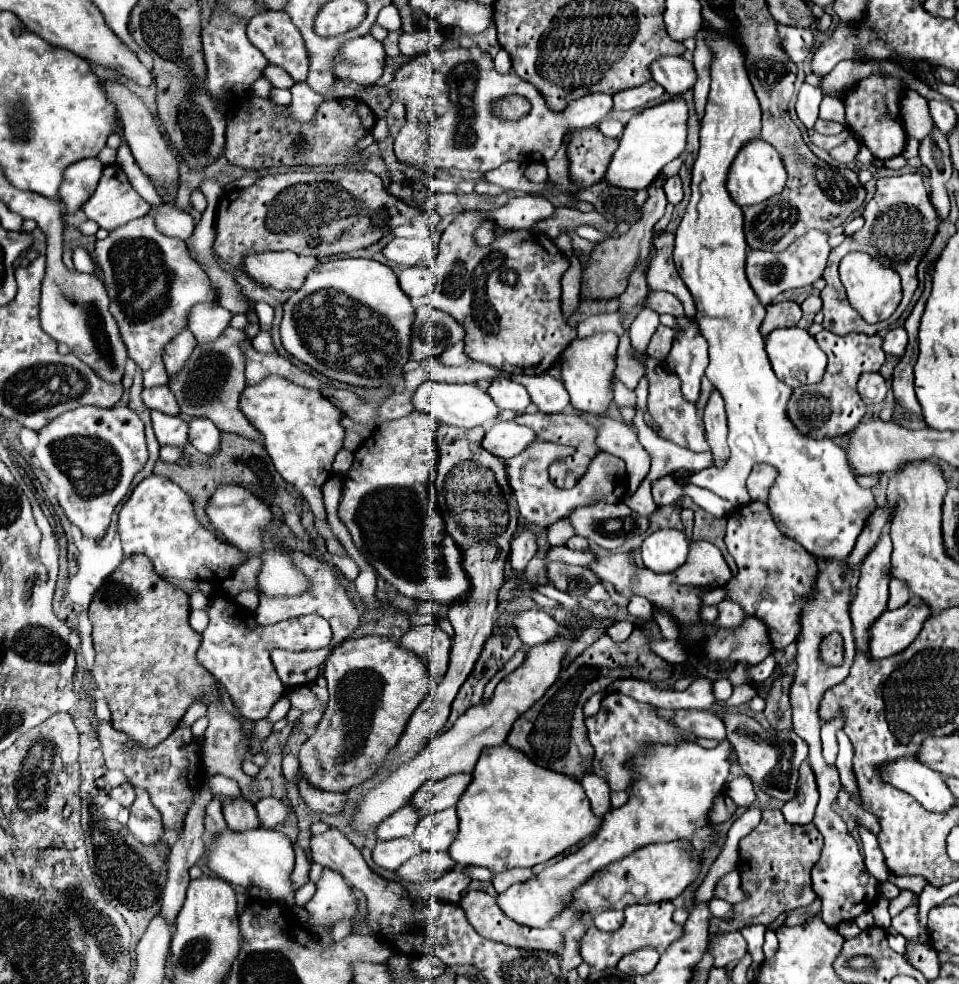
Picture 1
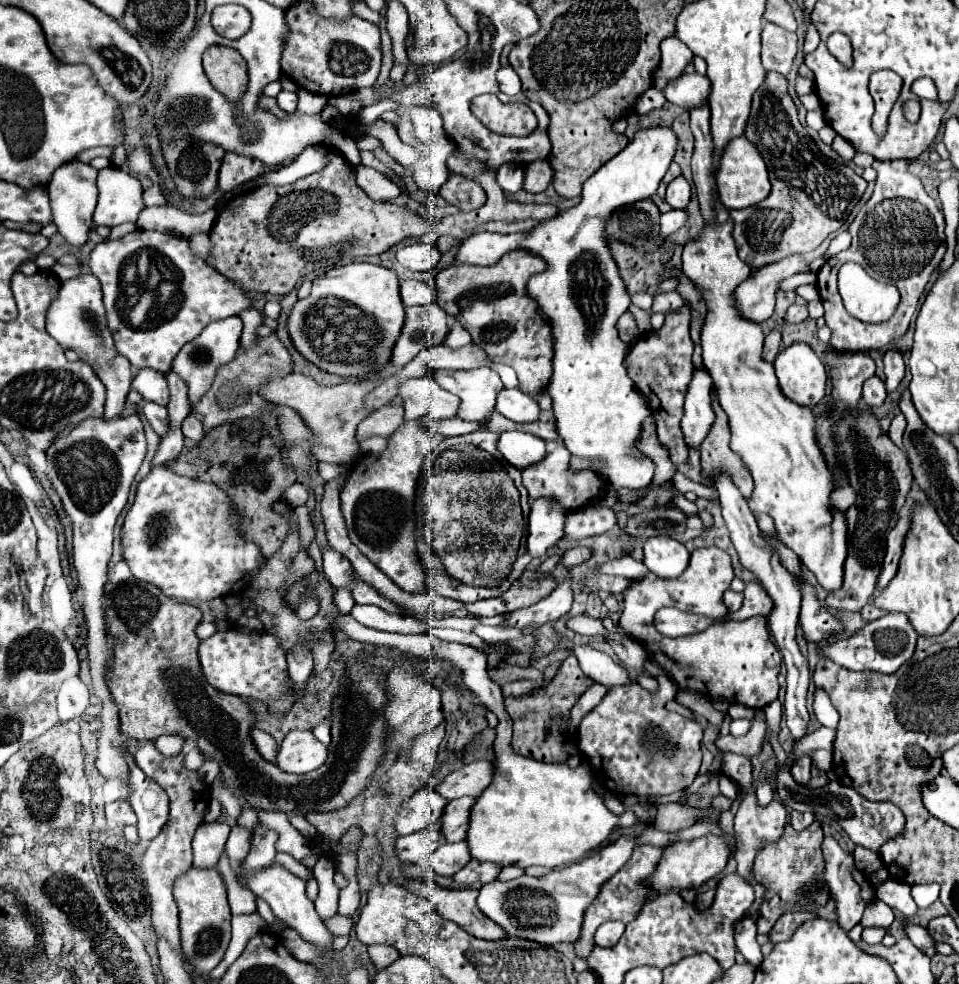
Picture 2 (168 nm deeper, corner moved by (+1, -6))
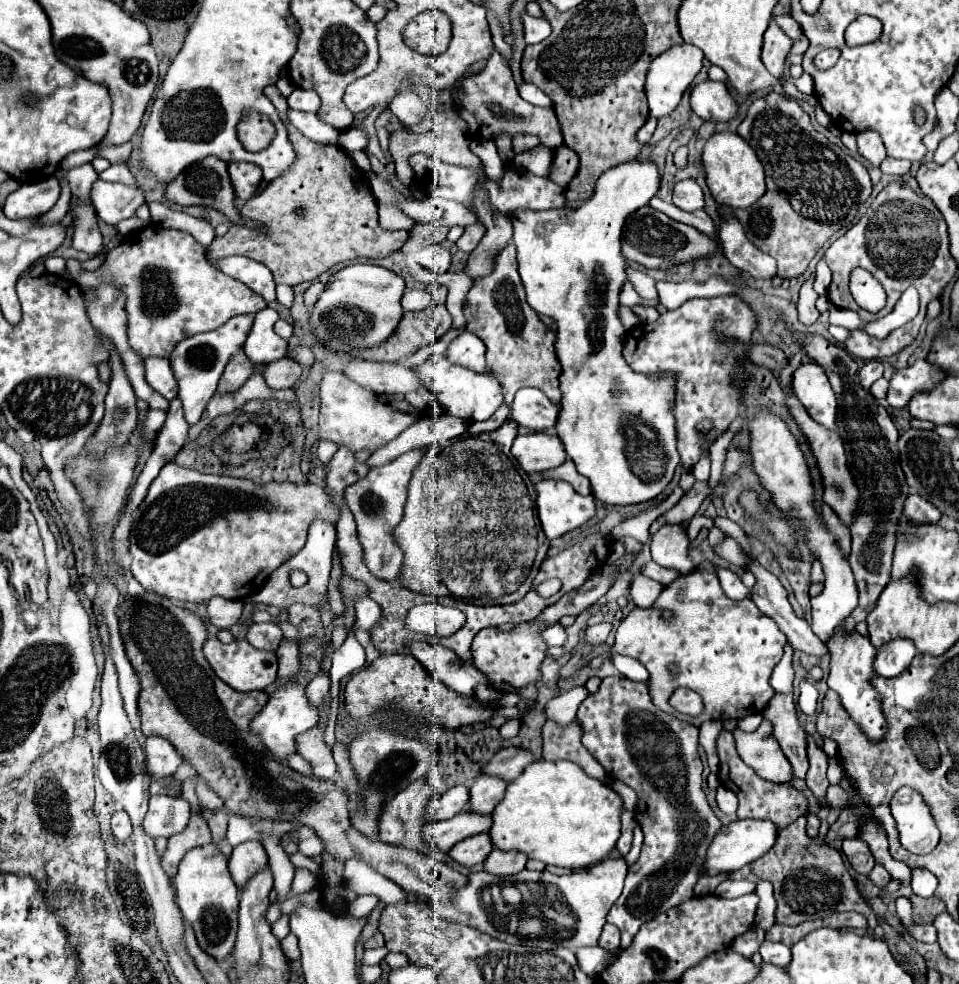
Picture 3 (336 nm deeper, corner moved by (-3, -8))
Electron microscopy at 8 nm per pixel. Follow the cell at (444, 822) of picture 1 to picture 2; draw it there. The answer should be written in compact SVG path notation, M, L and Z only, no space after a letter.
M470 796L450 800L442 816L442 826L444 826L442 832L444 832L446 842L460 842L466 838L468 816L472 812L472 804L476 804L476 798L470 798Z

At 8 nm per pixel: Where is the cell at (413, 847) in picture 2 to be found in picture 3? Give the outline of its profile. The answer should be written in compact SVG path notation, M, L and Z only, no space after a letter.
M460 812L450 820L426 824L422 830L422 840L440 852L448 852L456 842L464 838L488 832L490 824L492 824L490 814L482 816L474 812Z

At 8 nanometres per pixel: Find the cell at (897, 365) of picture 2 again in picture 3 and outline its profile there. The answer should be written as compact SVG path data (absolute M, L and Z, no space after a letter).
M916 360L912 366L896 370L892 374L886 400L892 408L902 408L910 402L916 390L924 390L924 386L932 386L932 382L938 382L940 378L942 378L940 370L928 366L926 360Z

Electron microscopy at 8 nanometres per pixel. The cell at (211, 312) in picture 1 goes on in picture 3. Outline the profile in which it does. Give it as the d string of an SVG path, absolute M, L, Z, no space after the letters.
M248 314L234 316L226 324L222 324L220 328L216 328L214 332L206 332L206 334L198 334L198 336L186 338L182 344L178 344L176 352L172 352L170 362L172 362L172 370L174 370L176 382L180 386L178 398L184 404L184 418L186 418L186 422L190 426L194 426L200 420L200 416L202 416L208 400L216 392L218 380L220 380L226 364L240 350L240 346L244 346L246 338L250 334L252 322L254 322L254 318L248 316Z

